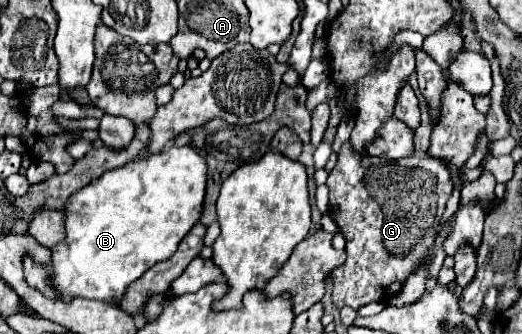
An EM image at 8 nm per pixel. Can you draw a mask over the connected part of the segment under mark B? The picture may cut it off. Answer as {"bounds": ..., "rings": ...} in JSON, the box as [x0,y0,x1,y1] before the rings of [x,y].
{"bounds":[24,146,208,306],"rings":[[[172,146],[170,150],[136,158],[122,168],[104,172],[100,178],[70,196],[66,204],[66,240],[52,250],[50,276],[42,266],[32,264],[30,258],[24,260],[28,284],[46,296],[90,298],[118,306],[126,288],[150,266],[168,260],[176,252],[180,240],[200,220],[206,196],[206,178],[208,164],[192,146]]]}

